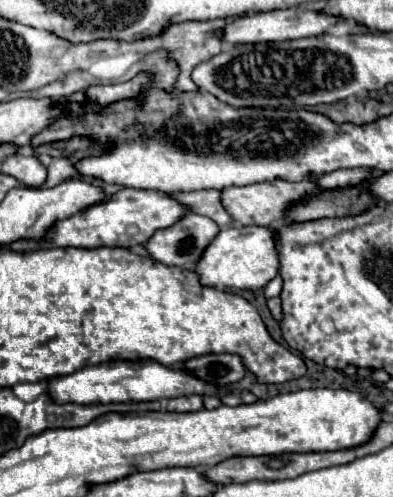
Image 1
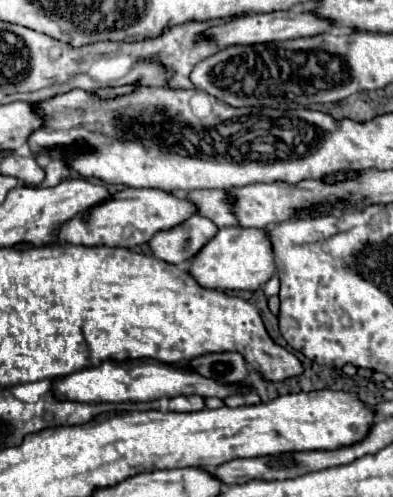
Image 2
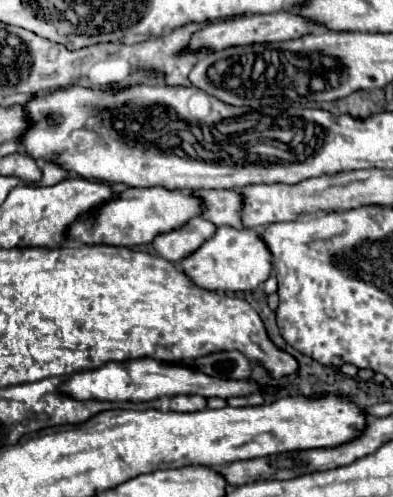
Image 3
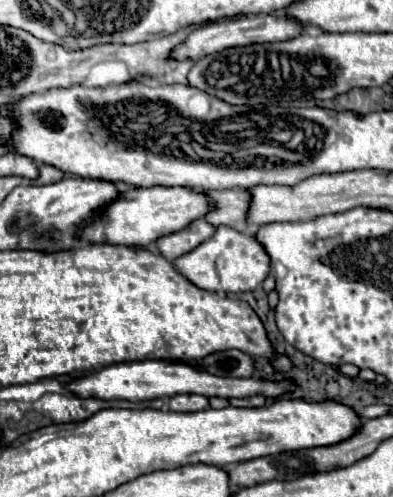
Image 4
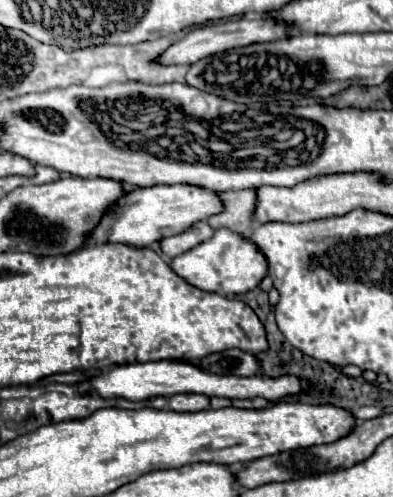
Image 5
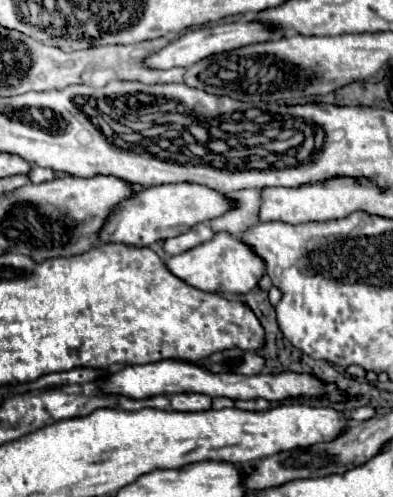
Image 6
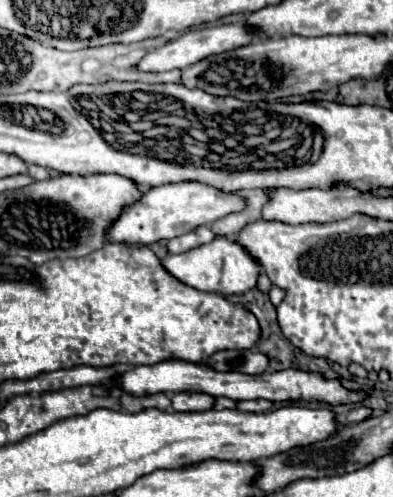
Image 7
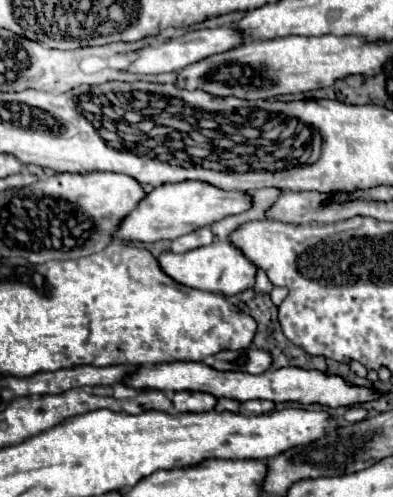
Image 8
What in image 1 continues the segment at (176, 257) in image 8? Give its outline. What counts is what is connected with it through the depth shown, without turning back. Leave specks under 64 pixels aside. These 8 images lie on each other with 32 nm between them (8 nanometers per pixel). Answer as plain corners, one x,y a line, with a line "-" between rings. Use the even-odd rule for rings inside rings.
228,226
222,228
216,234
216,240
208,244
204,250
204,256
194,264
194,270
198,272
200,284
212,286
212,288
238,288
238,290
260,290
266,286
276,274
278,274
278,254
274,248
274,230
272,228
262,228
262,226

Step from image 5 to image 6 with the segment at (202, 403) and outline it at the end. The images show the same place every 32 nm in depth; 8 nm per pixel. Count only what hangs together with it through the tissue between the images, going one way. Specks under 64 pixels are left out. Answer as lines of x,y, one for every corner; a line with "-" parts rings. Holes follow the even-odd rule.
188,392
188,394
170,396
170,404
172,404
172,410
176,412
198,412
198,410
212,408
212,398
204,394

